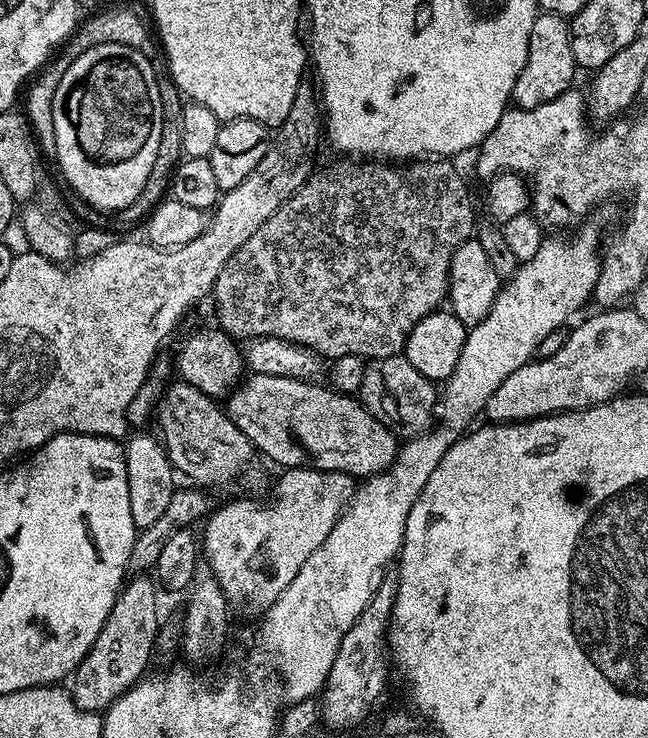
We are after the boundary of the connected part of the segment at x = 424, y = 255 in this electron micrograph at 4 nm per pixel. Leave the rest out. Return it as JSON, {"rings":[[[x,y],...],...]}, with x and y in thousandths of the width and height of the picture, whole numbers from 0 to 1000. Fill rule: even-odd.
{"rings":[[[650,214],[640,220],[623,220],[613,225],[605,220],[531,220],[508,233],[483,236],[471,249],[438,275],[424,290],[410,295],[361,344],[343,360],[343,371],[336,371],[333,385],[324,397],[326,405],[333,405],[333,434],[340,449],[352,451],[360,458],[381,463],[397,455],[415,455],[440,461],[449,466],[465,466],[466,470],[488,477],[495,485],[508,489],[528,485],[534,480],[560,482],[563,489],[588,488],[622,478],[633,447],[651,431],[674,421],[687,411],[691,400],[691,367],[694,355],[707,339],[722,325],[730,324],[731,310],[738,297],[728,289],[728,271],[722,267],[722,255],[713,240],[704,234],[704,228],[691,214]]]}

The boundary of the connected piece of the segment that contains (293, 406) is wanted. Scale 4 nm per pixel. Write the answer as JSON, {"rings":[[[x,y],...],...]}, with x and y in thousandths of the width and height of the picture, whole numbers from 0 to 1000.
{"rings":[[[397,504],[372,514],[352,533],[349,557],[397,614],[415,618],[434,636],[489,634],[566,648],[603,634],[614,592],[566,558],[548,535],[495,520]]]}

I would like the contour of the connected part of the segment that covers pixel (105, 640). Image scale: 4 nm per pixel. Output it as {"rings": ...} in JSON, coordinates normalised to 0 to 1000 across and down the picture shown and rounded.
{"rings":[[[222,778],[208,783],[211,786],[199,785],[185,798],[185,809],[176,816],[145,875],[117,904],[108,927],[111,950],[134,965],[159,966],[190,938],[199,938],[230,909],[235,882],[242,882],[250,850],[247,824],[241,820],[244,791],[239,785],[227,786]]]}

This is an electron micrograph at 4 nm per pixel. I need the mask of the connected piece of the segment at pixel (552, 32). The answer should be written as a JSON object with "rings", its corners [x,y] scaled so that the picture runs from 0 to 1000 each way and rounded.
{"rings":[[[833,16],[824,30],[824,41],[818,41],[818,68],[812,73],[812,89],[806,89],[799,111],[793,111],[789,140],[799,146],[836,144],[836,138],[849,138],[878,123],[884,118],[883,107],[889,98],[892,99],[892,88],[883,66],[878,28],[852,16]]]}

